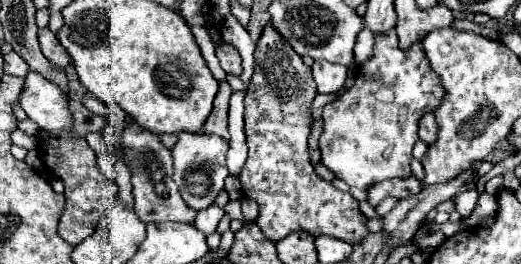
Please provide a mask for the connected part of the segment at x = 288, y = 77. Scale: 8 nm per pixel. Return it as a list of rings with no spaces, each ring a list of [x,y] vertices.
[[[270,24],[264,26],[262,38],[256,44],[254,52],[256,64],[254,64],[254,76],[250,82],[250,88],[246,92],[246,112],[244,112],[244,132],[246,132],[246,142],[248,142],[248,160],[240,172],[240,182],[242,182],[242,194],[246,198],[252,198],[260,206],[260,214],[256,218],[256,224],[260,230],[272,240],[278,242],[286,238],[292,232],[306,230],[312,236],[332,236],[338,240],[344,240],[348,244],[362,244],[362,240],[370,234],[366,228],[368,218],[362,214],[358,200],[350,192],[340,192],[336,190],[330,182],[322,180],[312,162],[310,162],[310,150],[308,150],[308,138],[310,130],[314,124],[312,118],[312,102],[316,98],[316,84],[310,72],[310,66],[302,62],[302,58],[274,32]]]

